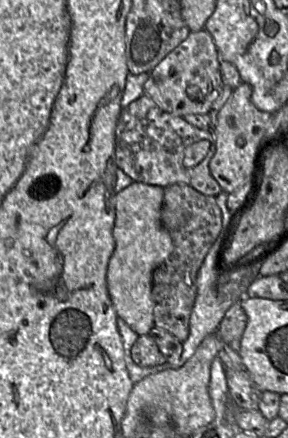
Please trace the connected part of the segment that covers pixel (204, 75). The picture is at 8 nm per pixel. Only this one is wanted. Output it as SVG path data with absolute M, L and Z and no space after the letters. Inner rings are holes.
M207 30L191 32L150 72L144 84L144 95L174 116L209 113L212 103L224 86L221 81L220 60L221 56Z

